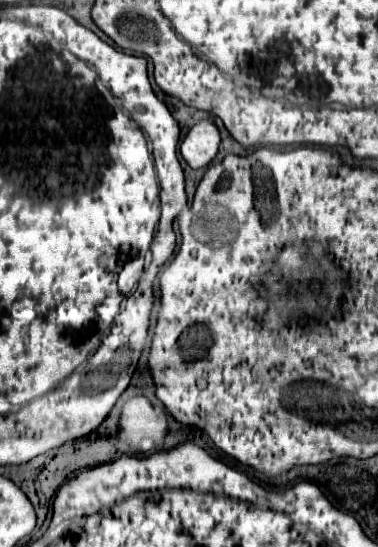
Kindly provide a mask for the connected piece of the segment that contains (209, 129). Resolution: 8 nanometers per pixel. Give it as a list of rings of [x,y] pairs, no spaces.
[[[200,120],[190,128],[184,142],[180,144],[180,154],[192,170],[208,168],[220,146],[220,132],[214,122]]]

